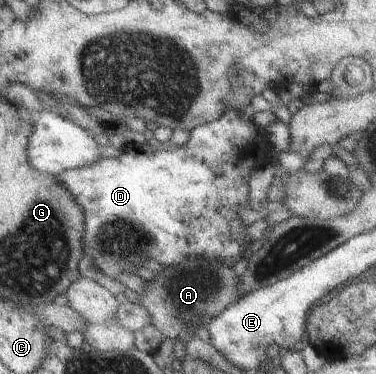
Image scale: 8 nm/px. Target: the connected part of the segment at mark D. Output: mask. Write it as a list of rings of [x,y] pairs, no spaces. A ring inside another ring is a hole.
[[[228,106],[223,114],[215,120],[203,123],[196,126],[194,129],[189,130],[189,139],[181,145],[181,147],[173,147],[173,149],[158,149],[154,142],[149,142],[145,145],[133,144],[127,145],[121,149],[119,155],[115,157],[100,158],[85,167],[77,167],[77,169],[67,169],[57,175],[57,181],[61,183],[67,192],[74,198],[74,201],[80,206],[83,213],[84,229],[82,236],[83,252],[91,257],[95,267],[99,269],[105,276],[114,279],[113,276],[121,271],[128,271],[135,274],[136,269],[140,266],[145,259],[155,259],[161,265],[165,263],[175,263],[175,265],[182,261],[186,256],[203,256],[204,258],[217,258],[224,265],[233,266],[242,256],[244,251],[248,248],[252,241],[247,235],[247,226],[243,225],[238,220],[239,212],[241,209],[250,209],[250,201],[248,199],[249,193],[249,178],[250,173],[254,171],[249,158],[249,142],[253,137],[264,133],[263,129],[257,127],[252,119],[243,117],[242,109],[237,110]]]

